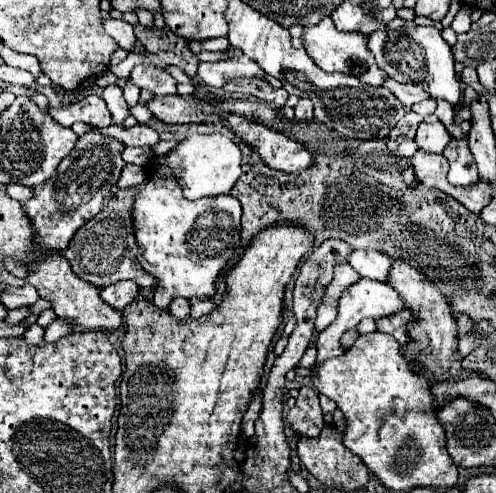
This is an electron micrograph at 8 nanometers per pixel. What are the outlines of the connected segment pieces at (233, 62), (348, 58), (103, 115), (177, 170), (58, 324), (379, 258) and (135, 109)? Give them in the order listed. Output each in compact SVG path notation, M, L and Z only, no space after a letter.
M239 56L239 58L231 58L231 60L219 60L219 62L199 62L197 74L207 86L213 86L213 88L221 88L227 80L241 78L241 76L263 78L275 88L282 87L280 80L265 74L247 56Z
M325 16L315 26L305 26L303 28L303 48L319 68L323 68L325 72L353 74L365 84L381 86L381 82L385 80L385 72L381 68L377 68L375 58L367 50L365 42L367 42L367 36L361 36L361 32L339 32L329 16Z
M87 94L75 104L67 104L61 108L49 108L49 114L53 120L57 120L63 126L73 126L75 122L85 122L95 128L105 128L111 124L111 114L107 110L107 104L97 94Z
M193 134L185 138L173 152L167 154L167 162L173 176L181 184L183 194L189 200L197 200L203 196L229 194L233 184L241 176L241 150L235 142L231 142L223 134L209 134L209 136Z
M53 320L43 334L43 342L57 342L59 338L63 338L65 334L73 332L73 324L69 324L69 320Z
M353 250L351 256L347 256L347 262L363 278L381 280L381 282L387 280L389 266L391 266L391 260L377 250Z
M141 104L131 106L131 108L129 108L129 112L131 112L131 116L135 116L135 120L137 120L139 124L147 124L147 122L153 118L153 114L151 114L151 112L147 112L147 108L145 108L145 106L141 106Z

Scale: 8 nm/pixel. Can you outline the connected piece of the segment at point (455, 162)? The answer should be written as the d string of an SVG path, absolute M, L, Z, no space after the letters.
M467 138L451 140L443 152L451 164L449 168L449 182L455 186L475 184L475 160L467 146Z

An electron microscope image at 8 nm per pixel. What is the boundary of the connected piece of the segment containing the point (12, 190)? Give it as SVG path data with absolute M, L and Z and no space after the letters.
M11 184L11 186L7 186L7 196L15 198L15 200L19 200L19 202L25 202L25 200L29 200L33 194L31 194L29 188L25 188L25 186L21 186L21 184Z

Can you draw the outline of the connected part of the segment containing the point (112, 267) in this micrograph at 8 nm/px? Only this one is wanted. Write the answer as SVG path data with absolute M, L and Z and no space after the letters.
M125 188L117 192L117 198L109 202L101 214L97 214L93 220L89 220L69 242L69 246L61 252L63 258L69 262L71 270L85 282L105 288L109 284L115 284L119 280L133 280L139 288L155 288L153 276L147 274L141 264L137 262L137 242L131 228L131 200L133 200L133 188Z

